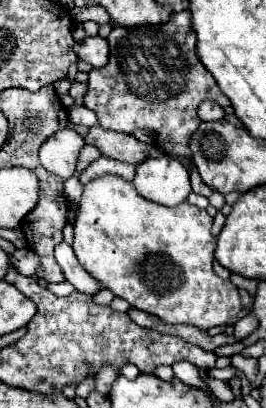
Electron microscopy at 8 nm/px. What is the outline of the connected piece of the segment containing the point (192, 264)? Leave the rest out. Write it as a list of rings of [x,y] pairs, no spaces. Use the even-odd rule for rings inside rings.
[[[105,175],[103,179],[89,183],[83,191],[75,221],[73,251],[87,273],[113,291],[113,295],[129,301],[131,307],[157,315],[165,323],[187,323],[207,331],[215,325],[225,325],[241,311],[237,287],[231,281],[217,277],[211,269],[217,245],[217,239],[211,235],[211,223],[213,217],[209,217],[205,209],[197,209],[187,201],[177,207],[161,207],[159,203],[139,197],[133,183],[127,183],[117,175]]]

